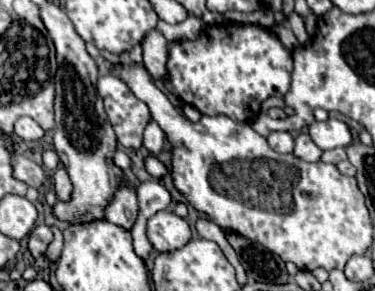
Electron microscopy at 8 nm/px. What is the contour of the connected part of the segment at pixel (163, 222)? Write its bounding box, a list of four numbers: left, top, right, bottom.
[148,210,190,252]

